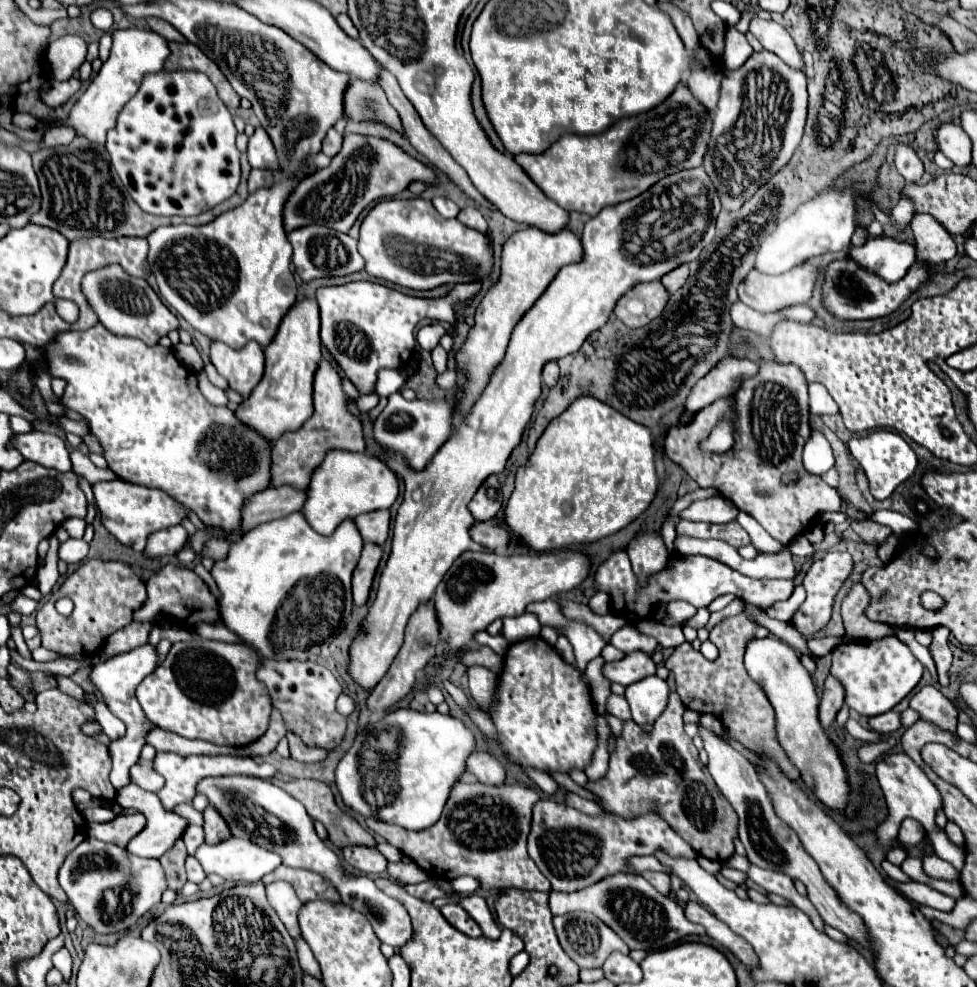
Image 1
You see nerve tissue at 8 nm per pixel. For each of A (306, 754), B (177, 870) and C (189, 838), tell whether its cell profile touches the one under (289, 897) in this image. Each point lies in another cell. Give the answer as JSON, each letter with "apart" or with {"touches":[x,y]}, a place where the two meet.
{"A":"apart","B":"apart","C":"apart"}

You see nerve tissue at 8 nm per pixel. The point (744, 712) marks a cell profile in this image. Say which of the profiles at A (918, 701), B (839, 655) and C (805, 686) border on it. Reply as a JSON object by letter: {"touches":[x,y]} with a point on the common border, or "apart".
{"A":"apart","B":"apart","C":{"touches":[770,705]}}

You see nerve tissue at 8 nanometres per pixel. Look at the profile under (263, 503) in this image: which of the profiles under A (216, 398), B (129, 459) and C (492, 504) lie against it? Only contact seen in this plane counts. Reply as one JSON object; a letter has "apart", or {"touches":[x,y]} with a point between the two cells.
{"A":"apart","B":{"touches":[242,506]},"C":"apart"}

